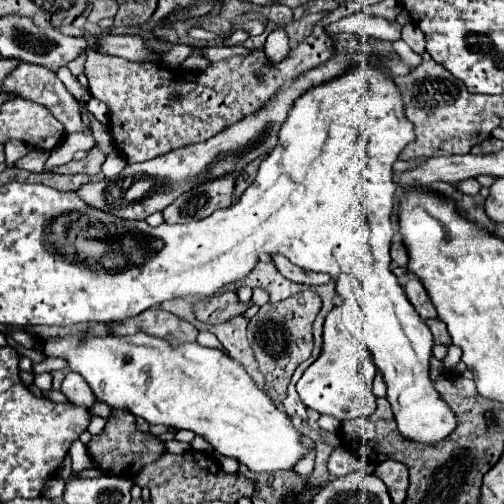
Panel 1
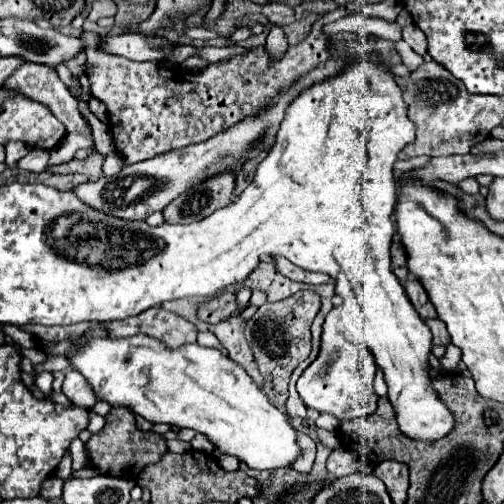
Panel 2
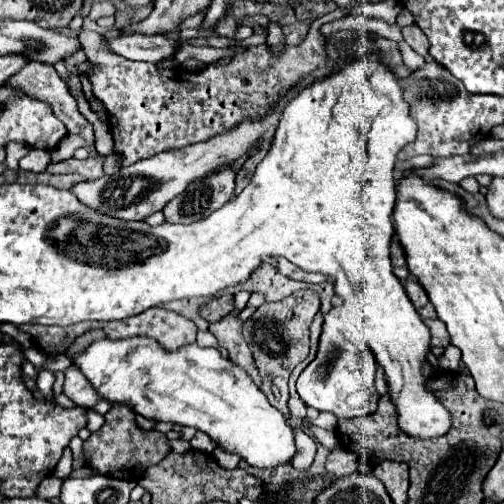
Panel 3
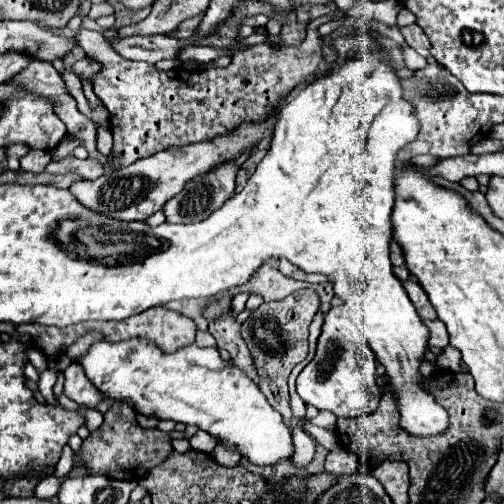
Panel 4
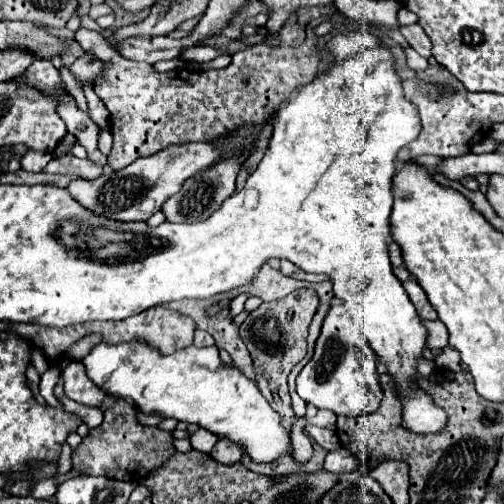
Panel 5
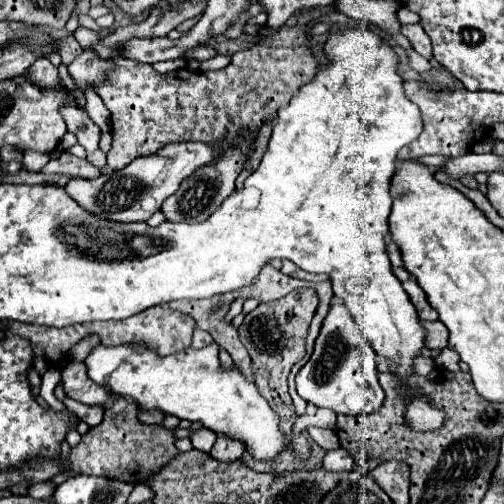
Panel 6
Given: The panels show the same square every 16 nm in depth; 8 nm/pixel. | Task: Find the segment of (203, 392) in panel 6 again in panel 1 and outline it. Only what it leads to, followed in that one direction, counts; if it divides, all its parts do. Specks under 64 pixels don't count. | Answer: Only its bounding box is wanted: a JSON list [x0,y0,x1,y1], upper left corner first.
[44,334,306,472]

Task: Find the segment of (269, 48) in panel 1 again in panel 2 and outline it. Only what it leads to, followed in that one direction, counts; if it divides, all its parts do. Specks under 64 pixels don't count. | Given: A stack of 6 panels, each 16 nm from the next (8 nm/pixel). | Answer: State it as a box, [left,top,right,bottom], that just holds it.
[266,24,288,56]

